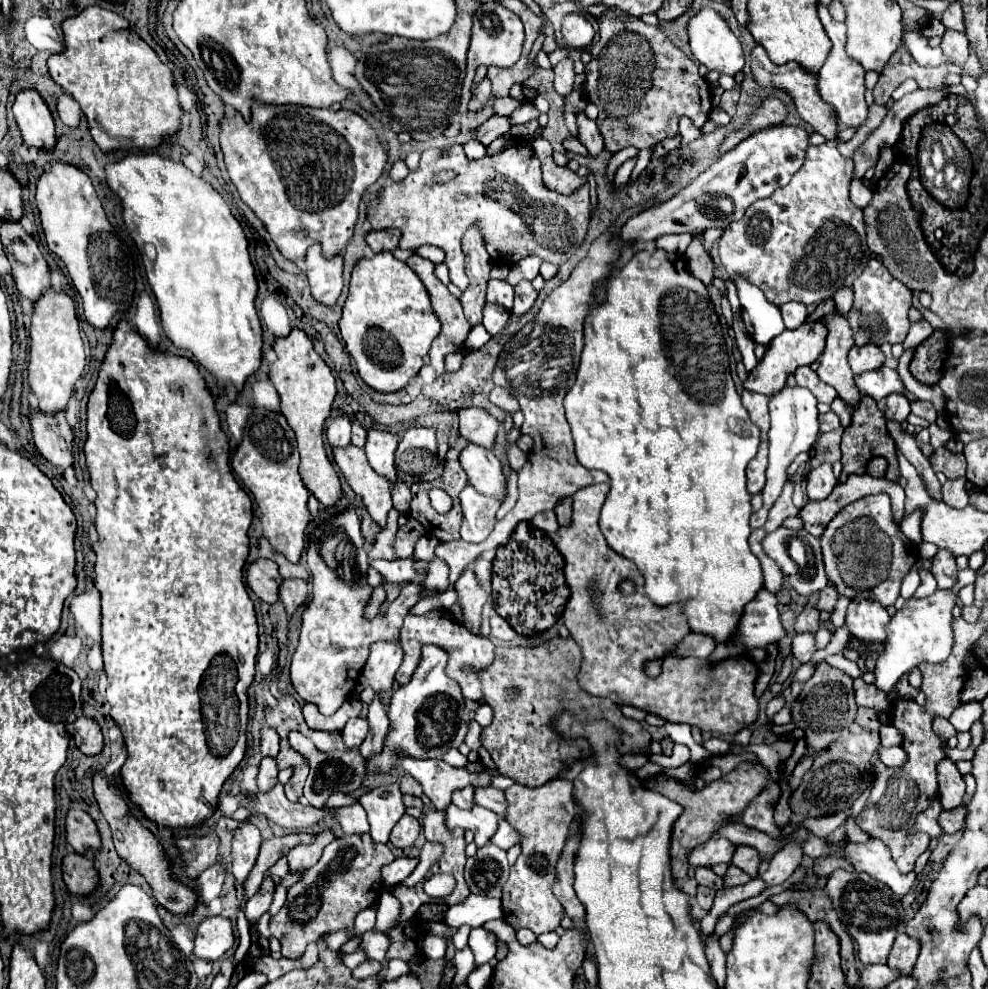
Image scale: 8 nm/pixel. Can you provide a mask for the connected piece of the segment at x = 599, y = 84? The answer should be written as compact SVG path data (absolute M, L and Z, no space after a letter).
M609 9L599 21L599 41L589 47L591 61L585 65L585 83L581 89L583 99L599 107L597 127L605 139L607 151L621 151L629 145L637 149L655 147L659 141L677 135L679 117L689 117L697 127L701 127L713 109L711 87L705 77L699 75L697 63L691 61L679 47L675 47L659 27L643 23L635 15L615 13Z

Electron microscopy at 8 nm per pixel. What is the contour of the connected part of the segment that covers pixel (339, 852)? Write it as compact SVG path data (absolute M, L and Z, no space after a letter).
M365 833L365 835L343 835L343 837L335 839L333 843L329 843L325 847L319 863L315 867L311 867L309 871L305 871L303 879L297 881L289 889L283 909L269 923L271 935L277 937L281 943L283 957L299 959L303 955L303 951L307 949L307 945L317 943L325 933L335 933L335 931L345 929L347 937L353 939L355 937L355 917L363 909L371 907L377 901L377 891L381 891L381 887L383 887L381 869L385 863L391 863L391 861L395 861L395 855L391 853L391 849L387 845L373 843L369 833Z

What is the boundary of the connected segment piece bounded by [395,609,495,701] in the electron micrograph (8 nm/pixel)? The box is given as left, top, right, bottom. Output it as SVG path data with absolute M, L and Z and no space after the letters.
M435 609L431 613L421 615L421 617L407 615L401 627L400 639L404 651L404 659L395 675L395 680L399 685L407 684L407 681L411 679L411 675L415 673L415 667L419 667L419 659L421 659L423 647L427 643L435 643L437 647L443 647L443 651L447 651L447 655L449 655L449 659L447 659L447 675L451 675L451 679L455 679L459 683L459 687L463 691L463 697L465 699L475 699L475 701L481 699L481 685L477 681L477 675L475 673L465 675L461 671L461 667L467 665L467 663L475 671L487 667L493 661L493 649L495 649L495 645L489 639L471 635L471 631L467 631L465 625L461 625L457 619L451 617L451 613L447 613L443 609Z

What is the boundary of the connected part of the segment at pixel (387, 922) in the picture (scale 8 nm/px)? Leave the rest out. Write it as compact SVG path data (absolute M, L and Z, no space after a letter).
M384 891L379 897L376 924L378 932L385 934L389 928L395 925L401 912L399 900L389 891Z

